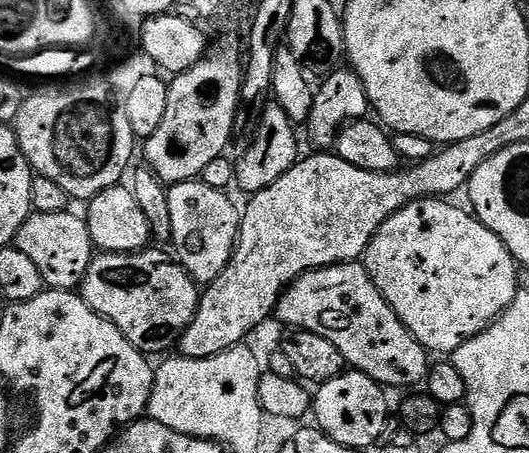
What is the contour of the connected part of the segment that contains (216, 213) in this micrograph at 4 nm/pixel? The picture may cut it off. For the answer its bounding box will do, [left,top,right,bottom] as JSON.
[169,180,241,284]

